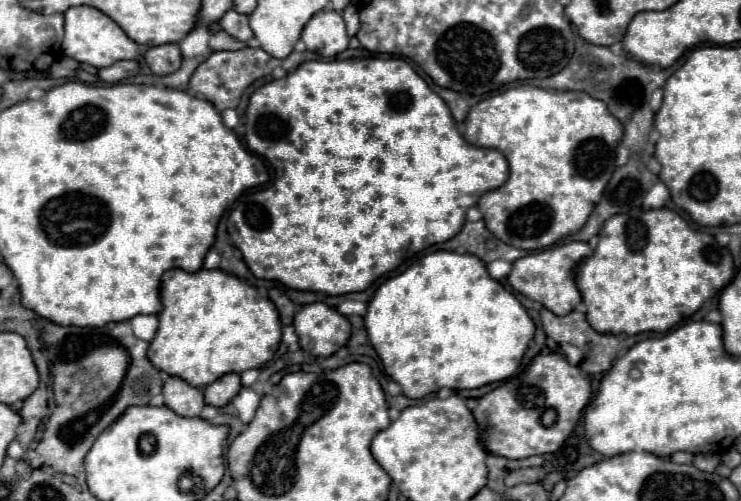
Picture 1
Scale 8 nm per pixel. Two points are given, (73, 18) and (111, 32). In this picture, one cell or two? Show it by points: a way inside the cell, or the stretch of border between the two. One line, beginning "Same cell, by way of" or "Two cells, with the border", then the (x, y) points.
Same cell, by way of (97, 43)

